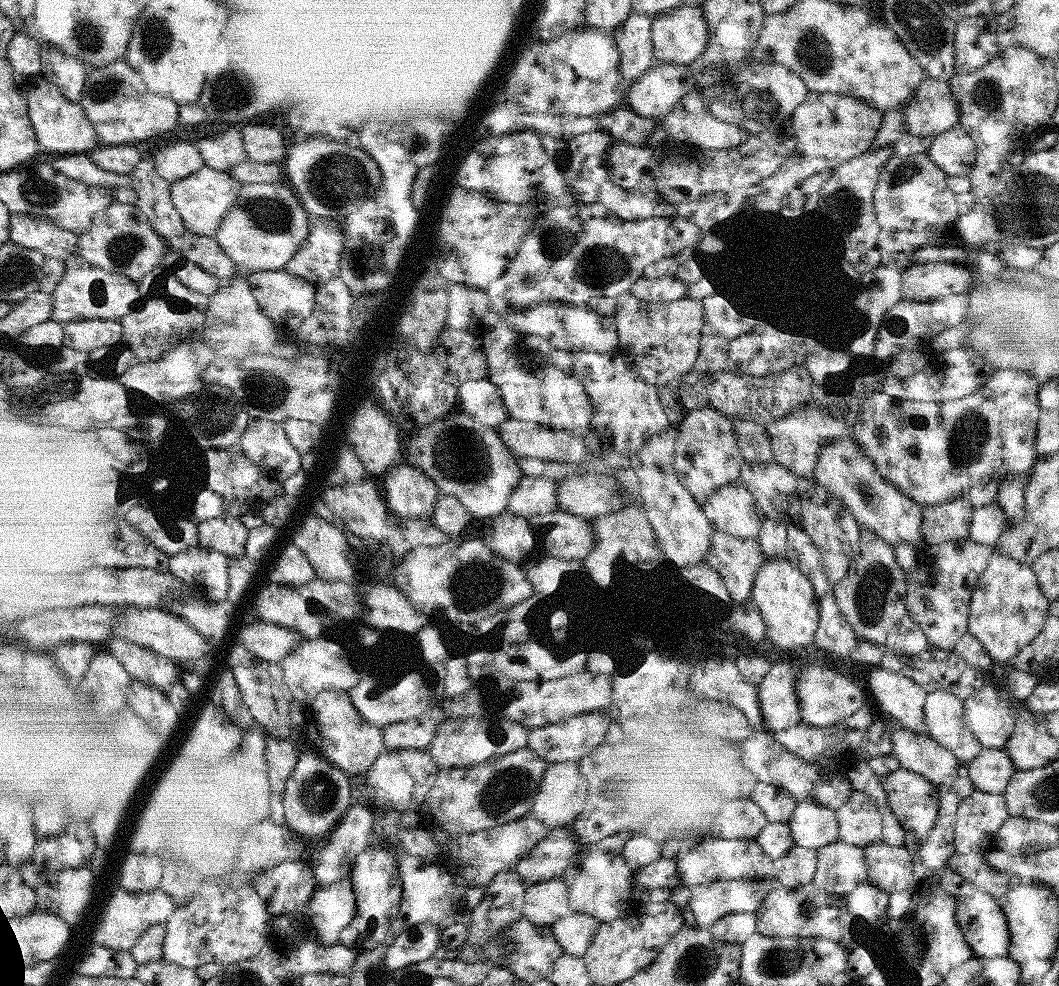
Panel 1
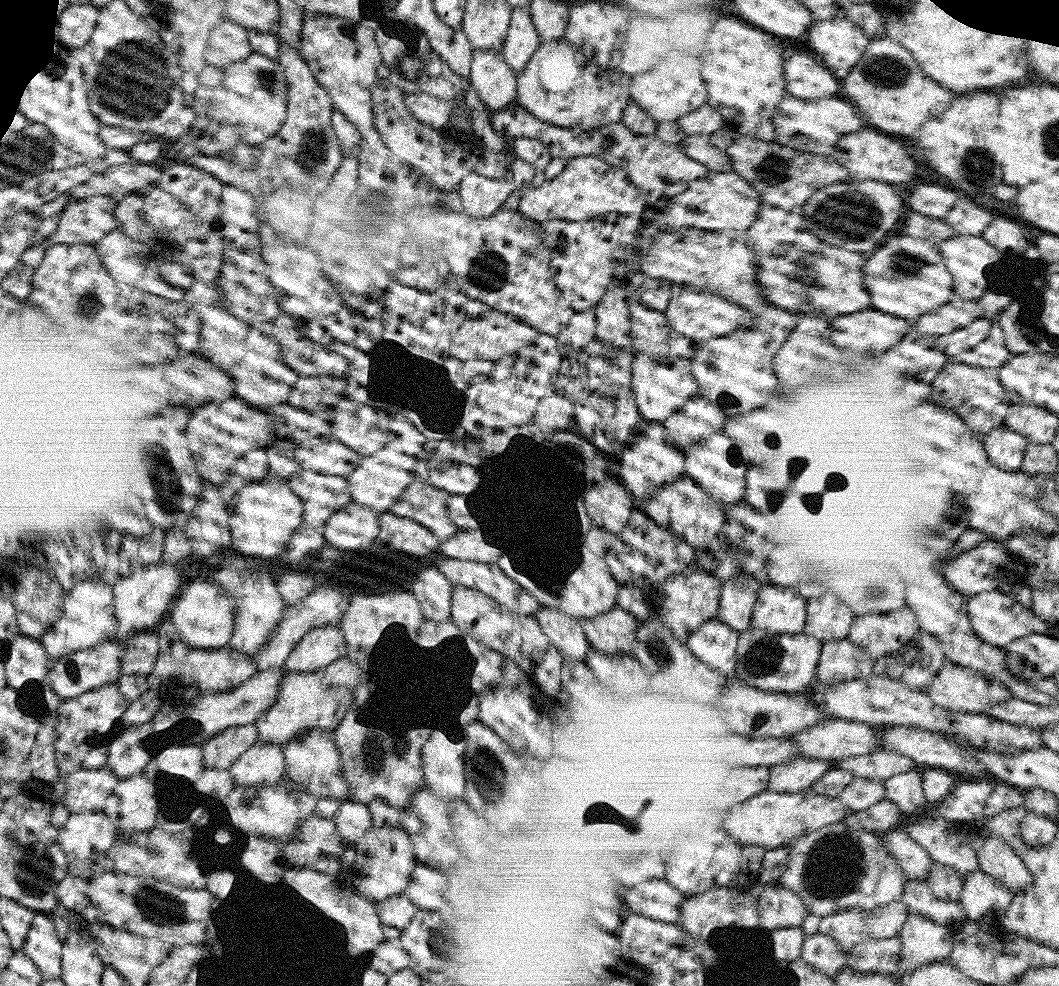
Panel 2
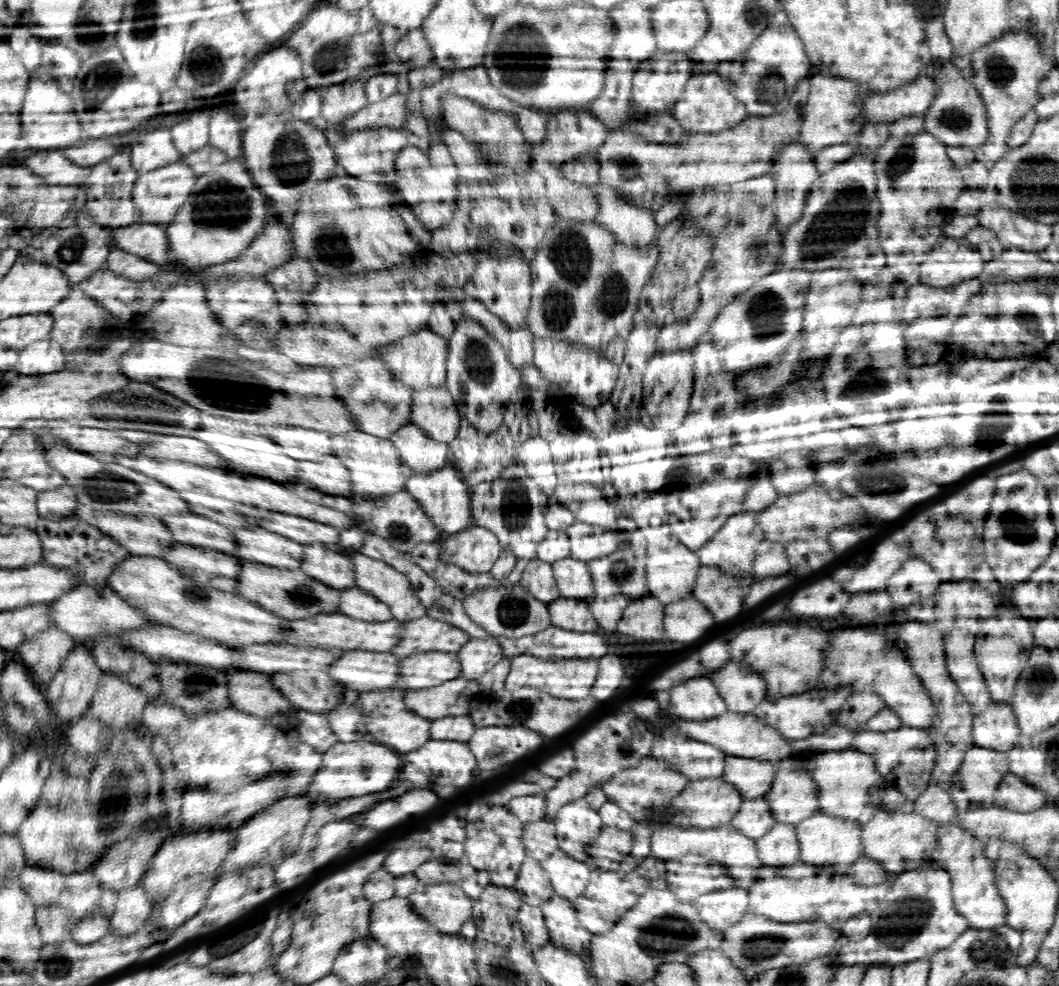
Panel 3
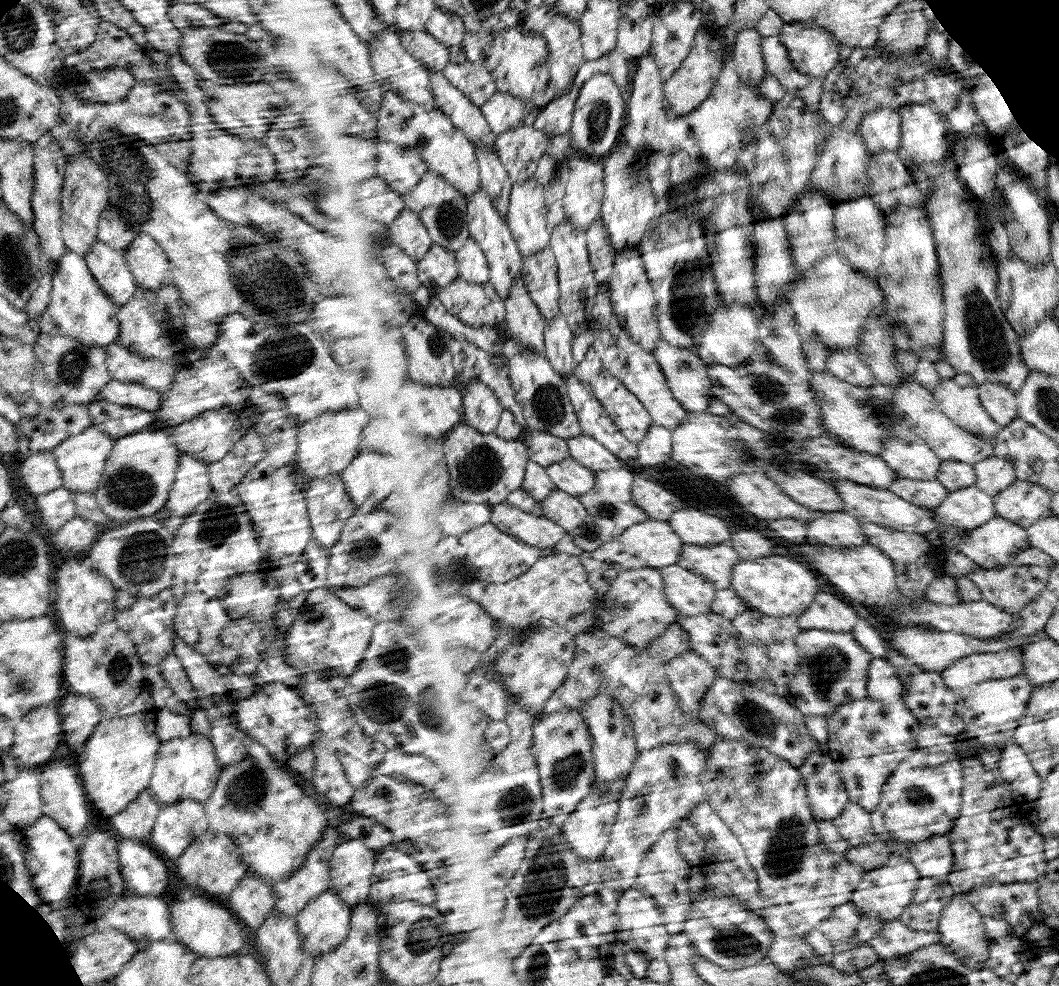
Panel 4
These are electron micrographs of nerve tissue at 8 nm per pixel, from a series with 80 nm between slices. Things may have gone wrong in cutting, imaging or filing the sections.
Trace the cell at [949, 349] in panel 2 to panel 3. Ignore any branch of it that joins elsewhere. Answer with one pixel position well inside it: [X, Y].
[128, 266]

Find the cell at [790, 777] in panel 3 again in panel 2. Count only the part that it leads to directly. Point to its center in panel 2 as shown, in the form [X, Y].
[178, 767]

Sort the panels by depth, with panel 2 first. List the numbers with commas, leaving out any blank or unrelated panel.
2, 1, 4, 3

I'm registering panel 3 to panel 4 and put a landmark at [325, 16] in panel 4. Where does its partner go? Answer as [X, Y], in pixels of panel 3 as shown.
[19, 595]

